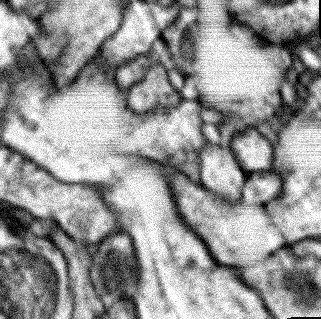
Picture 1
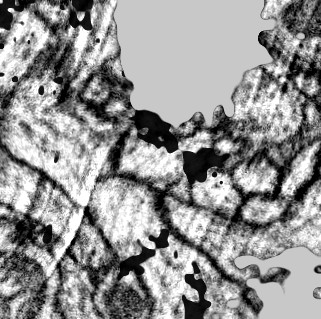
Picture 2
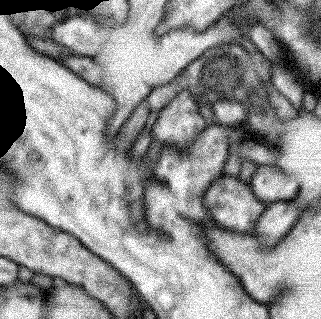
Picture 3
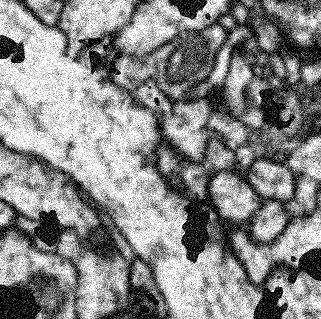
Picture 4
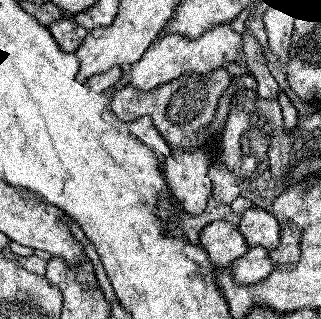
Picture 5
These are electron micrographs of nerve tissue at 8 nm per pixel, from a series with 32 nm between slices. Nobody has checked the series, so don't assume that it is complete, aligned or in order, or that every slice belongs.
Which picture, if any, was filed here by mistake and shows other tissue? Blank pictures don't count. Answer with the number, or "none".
none

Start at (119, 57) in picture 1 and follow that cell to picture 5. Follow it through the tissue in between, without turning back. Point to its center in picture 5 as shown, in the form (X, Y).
(174, 56)

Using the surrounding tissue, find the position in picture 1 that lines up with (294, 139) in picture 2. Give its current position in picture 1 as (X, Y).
(277, 113)

